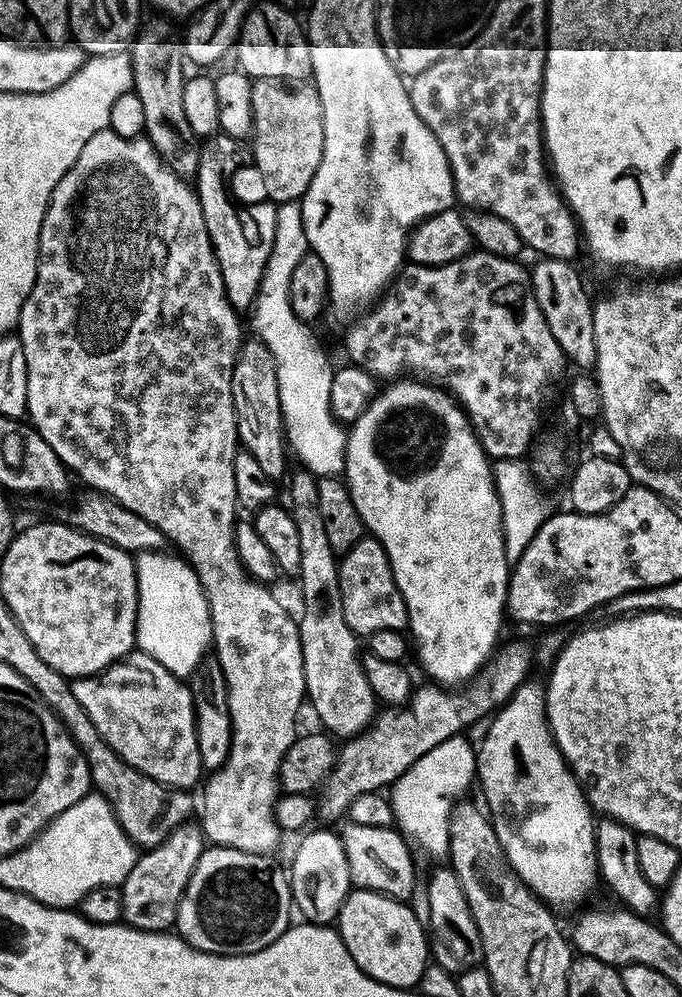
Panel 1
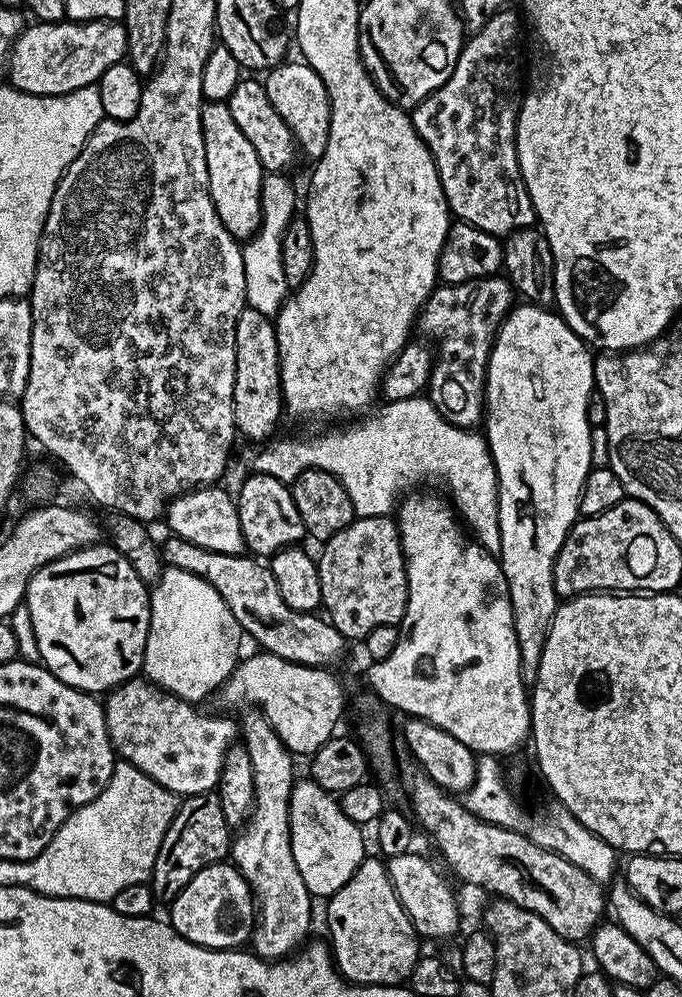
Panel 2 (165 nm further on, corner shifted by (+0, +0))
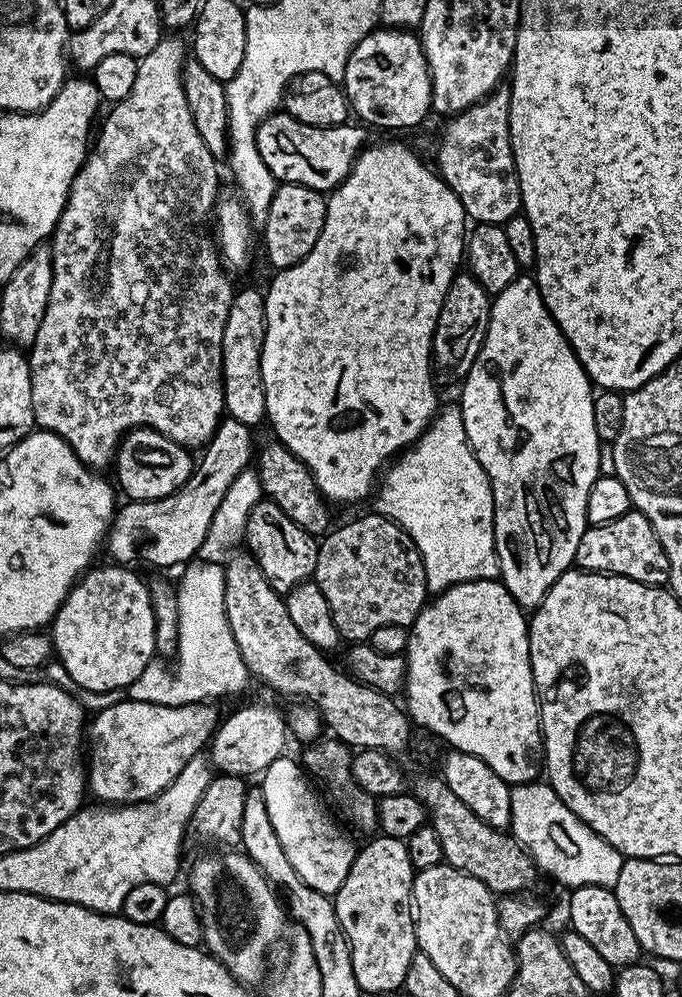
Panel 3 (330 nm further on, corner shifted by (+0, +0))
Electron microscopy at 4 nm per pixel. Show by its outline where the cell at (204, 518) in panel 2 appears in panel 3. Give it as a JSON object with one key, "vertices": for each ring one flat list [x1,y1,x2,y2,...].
{"vertices":[[132,428,124,435,120,447,116,450,114,469,115,483,120,483,119,491,128,495,129,501,157,500,174,494,187,481,194,467,194,456,189,449,183,448,178,442,166,438,153,428]]}

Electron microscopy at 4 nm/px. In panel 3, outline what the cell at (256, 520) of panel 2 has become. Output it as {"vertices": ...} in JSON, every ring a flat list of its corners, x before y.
{"vertices":[[261,498,250,510,248,521,242,533,247,551,256,560,266,582,275,592,286,594,294,586,313,579,318,562,319,543,306,530,302,530,272,500]]}

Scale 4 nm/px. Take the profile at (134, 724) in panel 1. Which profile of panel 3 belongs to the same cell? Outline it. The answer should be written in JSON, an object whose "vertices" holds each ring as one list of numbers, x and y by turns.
{"vertices":[[252,704,249,708,240,708,233,716,225,715,220,727,212,733,210,741,210,759,213,769,226,776,262,774,279,756,285,755,284,743,290,740,290,733,283,715,280,716,268,704]]}

